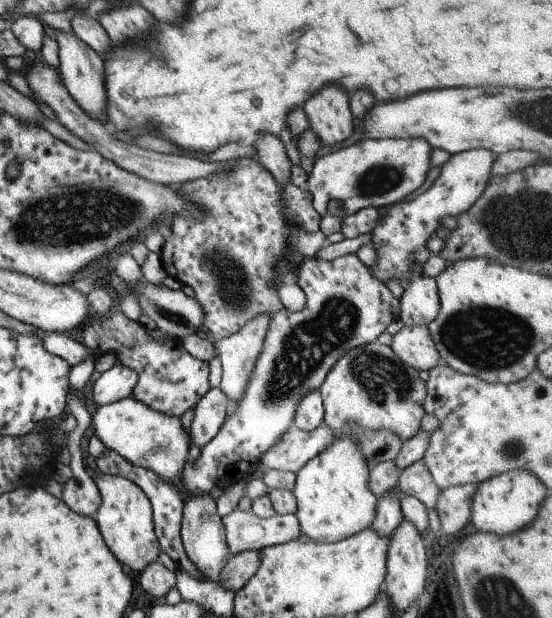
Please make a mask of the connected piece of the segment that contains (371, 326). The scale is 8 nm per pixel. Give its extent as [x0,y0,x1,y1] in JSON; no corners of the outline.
[94,254,400,581]

